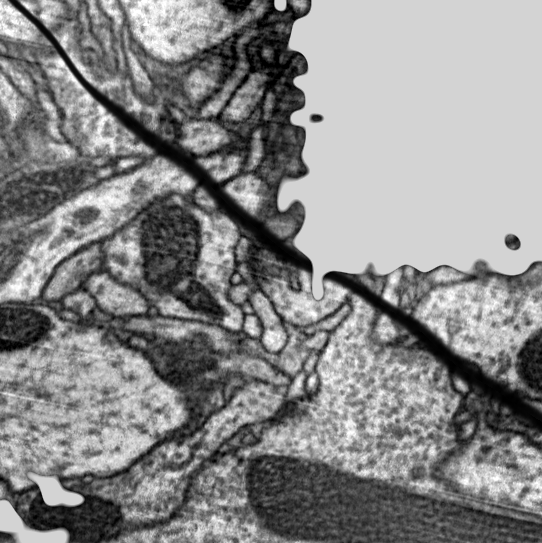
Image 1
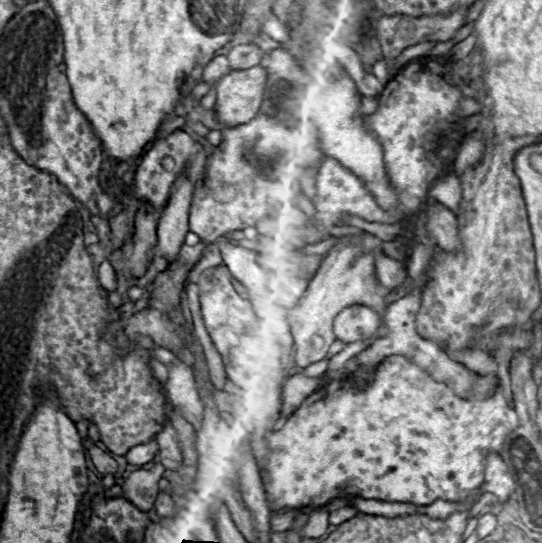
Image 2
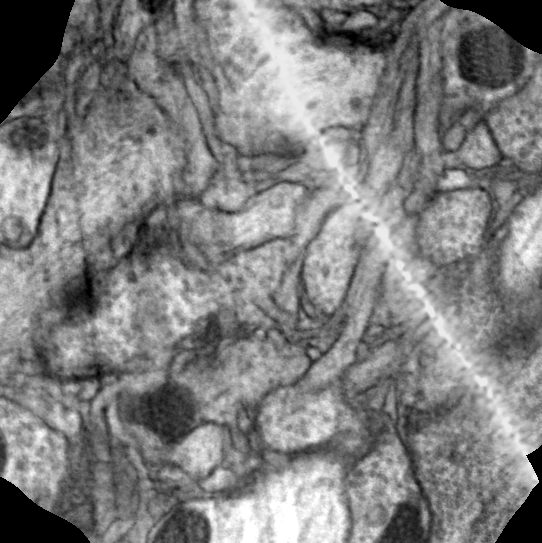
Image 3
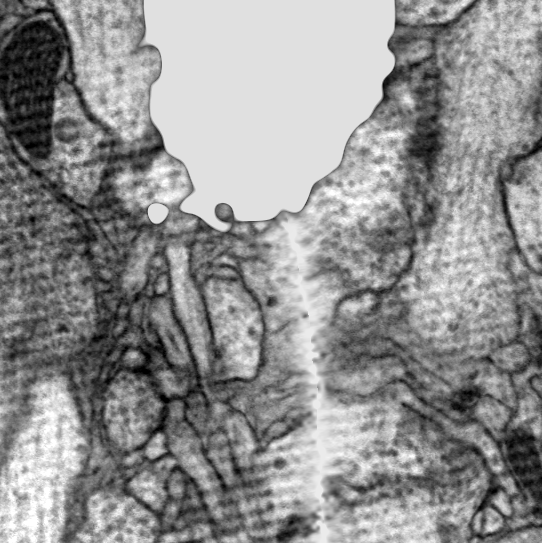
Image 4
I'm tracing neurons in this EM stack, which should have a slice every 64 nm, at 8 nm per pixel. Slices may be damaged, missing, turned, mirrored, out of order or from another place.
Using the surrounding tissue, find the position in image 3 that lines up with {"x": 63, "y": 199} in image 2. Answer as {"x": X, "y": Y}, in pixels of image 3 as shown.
{"x": 413, "y": 447}

